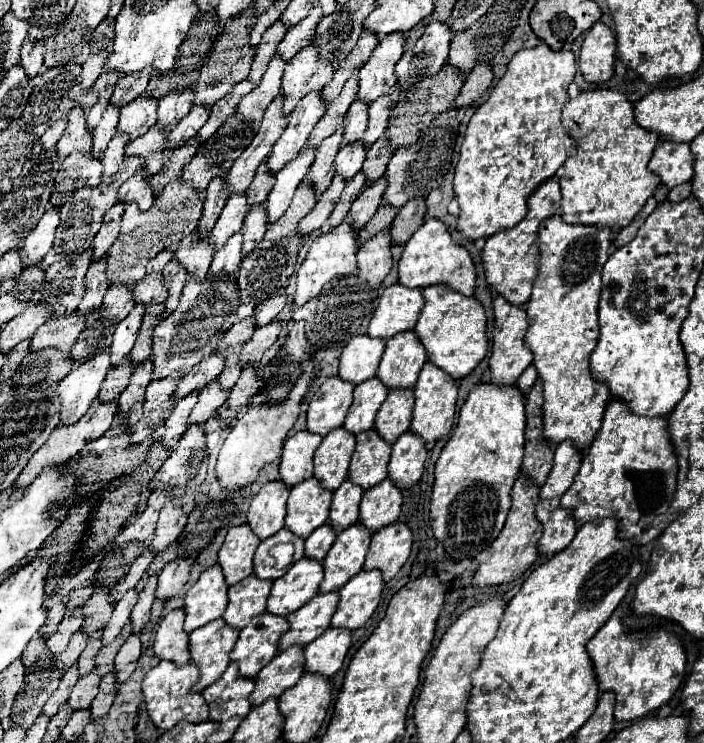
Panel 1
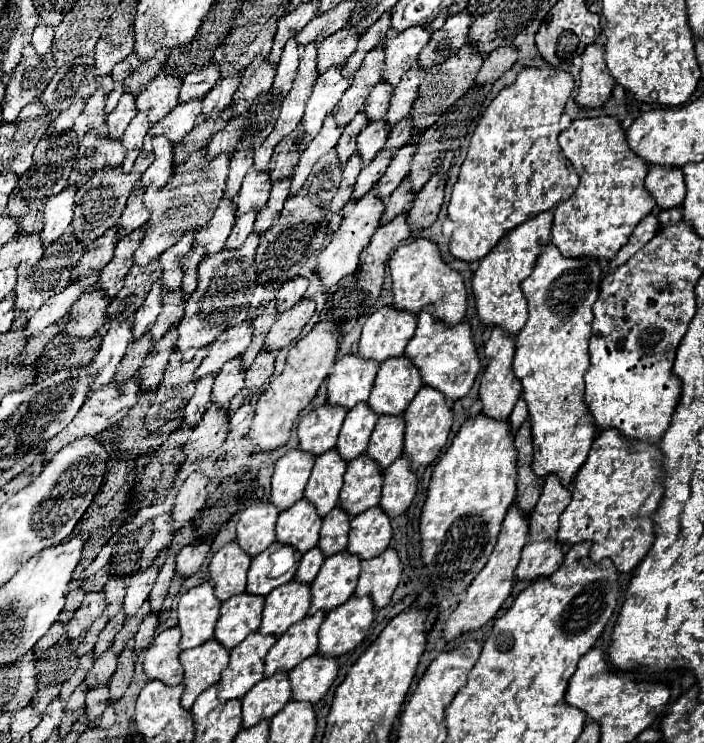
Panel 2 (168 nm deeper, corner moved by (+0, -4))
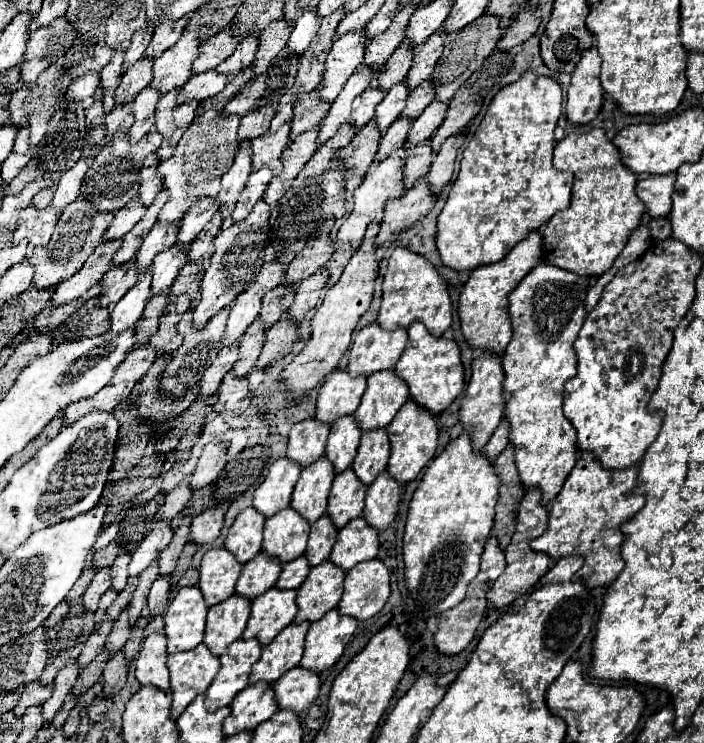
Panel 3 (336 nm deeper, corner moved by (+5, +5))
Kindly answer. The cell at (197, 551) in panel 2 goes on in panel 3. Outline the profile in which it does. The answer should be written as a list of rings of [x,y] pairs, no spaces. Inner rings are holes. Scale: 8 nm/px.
[[[210,506],[202,514],[198,514],[192,522],[190,540],[198,546],[212,544],[224,526],[224,514],[226,514],[226,510],[220,506]]]

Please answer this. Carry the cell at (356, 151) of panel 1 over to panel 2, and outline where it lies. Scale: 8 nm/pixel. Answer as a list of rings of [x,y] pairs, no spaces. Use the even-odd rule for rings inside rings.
[[[377,121],[377,123],[369,123],[357,137],[357,155],[363,159],[363,163],[367,165],[369,161],[373,161],[377,157],[377,153],[383,149],[385,145],[385,135],[389,133],[389,129],[385,127],[385,123]]]

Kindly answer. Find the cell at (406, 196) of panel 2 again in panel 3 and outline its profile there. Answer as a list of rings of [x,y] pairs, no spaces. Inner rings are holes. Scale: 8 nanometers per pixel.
[[[420,144],[416,146],[410,156],[406,158],[406,166],[404,166],[404,174],[406,174],[406,190],[412,188],[412,182],[416,182],[418,178],[424,178],[430,170],[430,164],[432,164],[432,158],[434,158],[434,148],[432,144]]]

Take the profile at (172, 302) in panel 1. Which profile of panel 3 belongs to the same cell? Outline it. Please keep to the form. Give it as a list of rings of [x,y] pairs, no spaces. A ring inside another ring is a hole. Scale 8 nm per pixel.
[[[216,214],[216,216],[208,222],[208,224],[214,224],[214,226],[204,228],[204,230],[196,236],[196,240],[194,240],[192,246],[190,246],[190,262],[206,262],[206,260],[210,260],[210,256],[214,254],[212,240],[214,240],[216,234],[220,232],[222,222],[224,222],[222,214]]]

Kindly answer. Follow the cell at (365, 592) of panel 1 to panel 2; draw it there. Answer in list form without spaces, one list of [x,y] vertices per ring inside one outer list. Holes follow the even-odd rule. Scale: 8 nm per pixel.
[[[371,595],[349,597],[337,611],[329,611],[319,629],[319,653],[343,655],[351,651],[365,637],[375,619],[375,605]]]

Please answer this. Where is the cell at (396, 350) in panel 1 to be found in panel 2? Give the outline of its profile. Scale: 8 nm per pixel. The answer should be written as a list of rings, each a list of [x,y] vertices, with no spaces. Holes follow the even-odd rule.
[[[407,355],[381,363],[369,405],[379,415],[399,415],[421,389],[421,373]]]

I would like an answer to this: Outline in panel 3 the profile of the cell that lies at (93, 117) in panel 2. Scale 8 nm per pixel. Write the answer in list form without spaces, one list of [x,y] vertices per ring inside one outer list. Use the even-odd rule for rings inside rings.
[[[118,48],[112,56],[112,60],[102,68],[102,80],[100,80],[100,86],[104,88],[104,110],[112,110],[116,106],[116,100],[114,100],[114,92],[120,84],[120,78],[122,78],[122,62],[124,62],[124,54],[126,50],[124,48]]]

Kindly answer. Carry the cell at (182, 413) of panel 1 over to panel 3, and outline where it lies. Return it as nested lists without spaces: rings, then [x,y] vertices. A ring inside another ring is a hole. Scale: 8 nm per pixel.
[[[234,342],[226,348],[222,348],[218,352],[216,360],[206,368],[206,372],[202,376],[202,382],[200,382],[200,398],[202,400],[212,396],[218,390],[222,378],[232,370],[234,362],[238,360],[238,346],[240,346],[240,342]]]

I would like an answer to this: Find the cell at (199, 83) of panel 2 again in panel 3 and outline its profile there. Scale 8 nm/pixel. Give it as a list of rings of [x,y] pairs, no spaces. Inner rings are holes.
[[[230,28],[220,30],[218,34],[214,34],[212,38],[200,44],[200,56],[192,64],[192,72],[200,74],[216,68],[236,50],[236,46],[238,46],[238,40],[232,36],[232,30]]]

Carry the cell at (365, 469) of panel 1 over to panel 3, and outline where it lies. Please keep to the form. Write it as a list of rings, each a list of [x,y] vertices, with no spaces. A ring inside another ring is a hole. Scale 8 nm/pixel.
[[[348,468],[334,478],[334,486],[332,486],[332,492],[328,498],[326,514],[332,520],[332,524],[340,530],[350,520],[362,516],[364,498],[366,498],[366,488],[356,478],[356,474]]]

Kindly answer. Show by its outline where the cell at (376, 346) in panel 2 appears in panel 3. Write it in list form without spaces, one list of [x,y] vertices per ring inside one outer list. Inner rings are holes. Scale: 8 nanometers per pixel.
[[[370,324],[356,332],[348,356],[348,374],[370,376],[380,370],[392,370],[406,348],[408,336],[404,328],[386,332],[378,324]]]

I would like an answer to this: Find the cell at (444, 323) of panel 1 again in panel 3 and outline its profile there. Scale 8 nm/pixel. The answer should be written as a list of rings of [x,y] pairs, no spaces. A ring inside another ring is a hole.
[[[414,322],[408,328],[408,344],[394,372],[408,384],[410,398],[434,416],[446,410],[464,390],[464,366],[460,362],[458,344],[454,344],[454,340],[434,338],[422,322]]]

